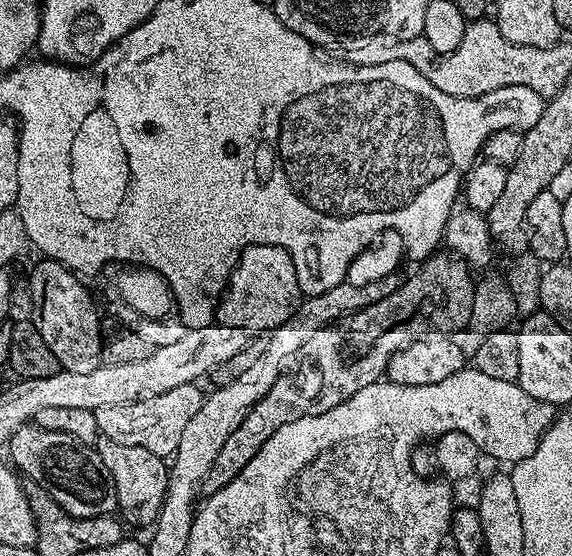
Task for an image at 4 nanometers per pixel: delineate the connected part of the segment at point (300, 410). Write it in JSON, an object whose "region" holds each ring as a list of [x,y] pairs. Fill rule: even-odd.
{"region":[[[440,251],[427,258],[419,266],[420,269],[413,277],[405,276],[401,280],[398,291],[394,295],[386,295],[386,299],[378,299],[370,307],[360,309],[357,313],[350,313],[333,321],[322,331],[317,331],[313,337],[306,342],[306,347],[298,351],[295,361],[280,374],[278,383],[270,387],[268,394],[242,419],[242,423],[226,439],[222,451],[218,451],[218,459],[214,463],[212,473],[206,482],[209,490],[215,491],[226,487],[230,479],[234,479],[258,455],[262,443],[278,431],[278,427],[286,427],[286,423],[294,423],[294,419],[306,419],[310,415],[322,415],[330,411],[330,407],[338,407],[338,403],[346,403],[362,387],[370,387],[375,381],[381,380],[387,374],[390,355],[394,351],[402,351],[402,347],[408,347],[410,343],[420,340],[421,337],[430,333],[443,333],[445,335],[455,334],[455,329],[467,326],[472,320],[472,291],[474,288],[474,277],[471,277],[469,266],[461,258]]]}

